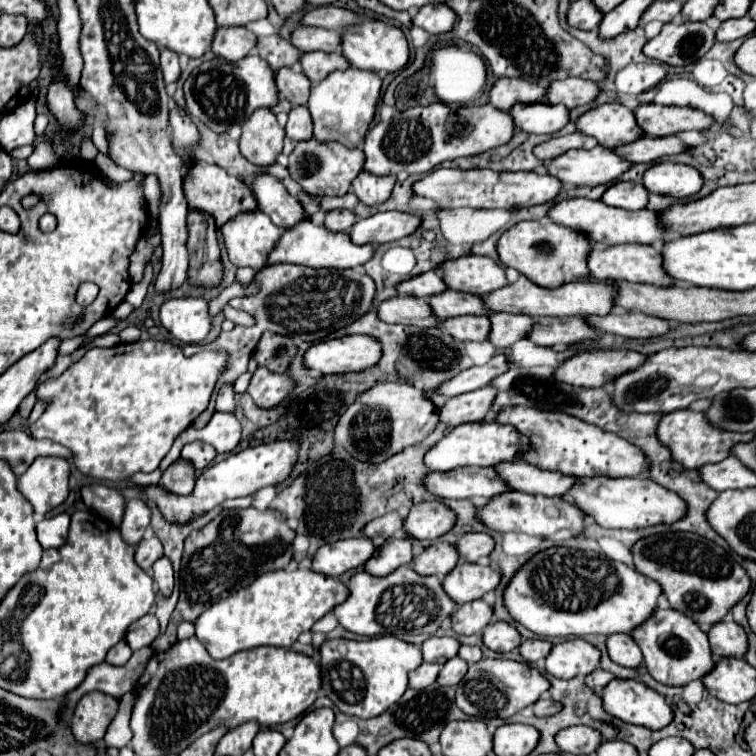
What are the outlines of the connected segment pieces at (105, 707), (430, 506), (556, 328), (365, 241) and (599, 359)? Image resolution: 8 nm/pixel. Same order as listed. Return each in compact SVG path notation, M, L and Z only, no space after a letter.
M102 691L86 693L72 717L72 733L80 743L96 743L104 737L108 725L118 713L118 699Z
M440 501L418 503L404 519L404 531L414 539L438 539L456 523L456 515Z
M540 319L536 327L532 327L532 335L528 339L536 345L552 347L552 345L572 345L584 339L596 339L598 333L590 329L586 319Z
M386 211L372 215L368 219L360 219L352 225L352 231L348 233L356 245L380 245L388 241L402 239L416 231L420 225L420 217L400 211Z
M630 349L580 351L564 359L556 367L554 377L578 387L602 387L616 375L630 371L640 363L644 363L644 355Z

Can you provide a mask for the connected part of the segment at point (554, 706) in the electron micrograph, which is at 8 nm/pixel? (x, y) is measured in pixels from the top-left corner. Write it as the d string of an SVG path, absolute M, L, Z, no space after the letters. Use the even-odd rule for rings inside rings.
M540 697L532 707L534 707L536 717L550 717L562 709L562 705L558 701L554 701L552 697Z

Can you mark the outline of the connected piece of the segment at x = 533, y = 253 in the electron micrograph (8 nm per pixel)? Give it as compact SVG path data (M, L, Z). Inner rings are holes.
M542 219L542 221L520 221L512 225L508 231L502 233L496 251L506 267L514 267L530 281L542 287L558 287L568 281L590 277L590 271L586 267L586 257L590 251L588 247L590 241L582 233L556 225L548 219Z

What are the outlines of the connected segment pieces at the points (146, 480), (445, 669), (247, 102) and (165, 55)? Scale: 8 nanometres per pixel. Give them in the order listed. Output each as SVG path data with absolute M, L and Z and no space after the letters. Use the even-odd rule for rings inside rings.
M156 469L154 473L136 473L136 475L130 477L130 481L136 483L136 485L140 485L140 487L146 487L146 485L158 485L160 475L162 475L162 471Z
M452 657L452 659L448 659L448 661L442 665L436 683L438 683L438 685L444 685L444 687L448 687L448 685L458 685L458 681L466 675L466 671L468 671L468 663L462 661L460 657Z
M250 53L236 63L228 63L222 59L204 61L186 79L184 97L186 97L186 111L192 117L200 119L212 131L224 133L232 125L242 125L252 115L254 109L274 107L278 101L278 89L270 65L260 55Z
M160 49L160 67L164 73L164 81L166 83L174 83L180 77L180 63L178 63L178 55L168 51L168 49Z

